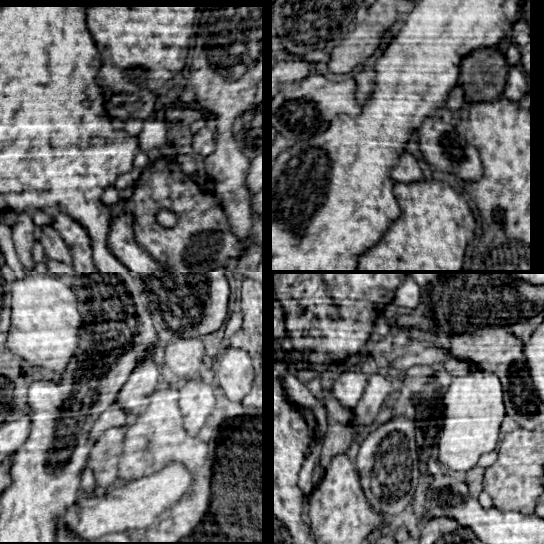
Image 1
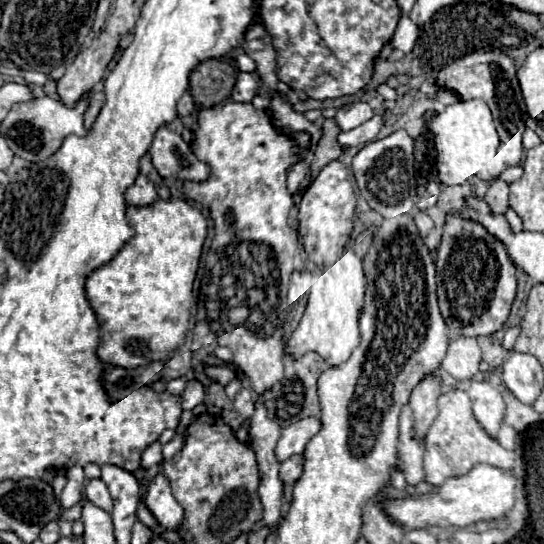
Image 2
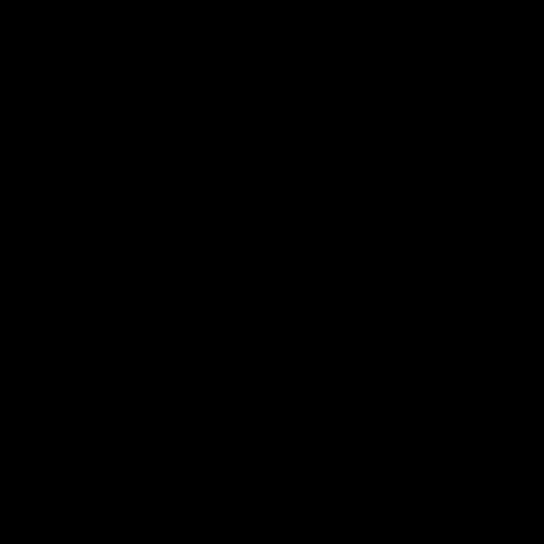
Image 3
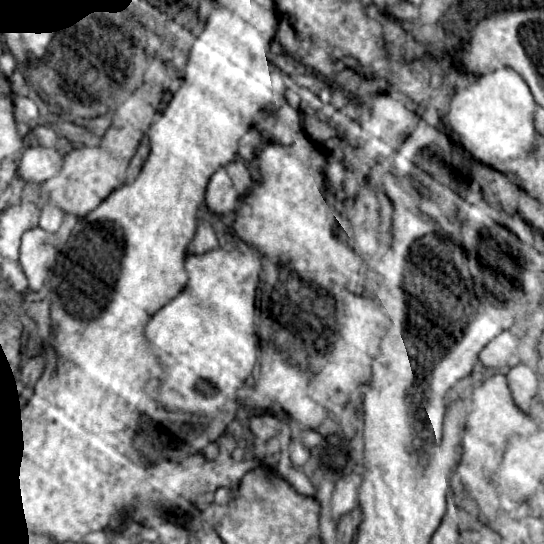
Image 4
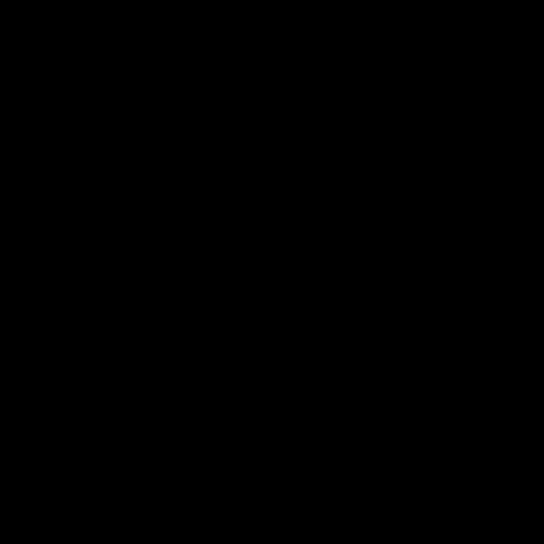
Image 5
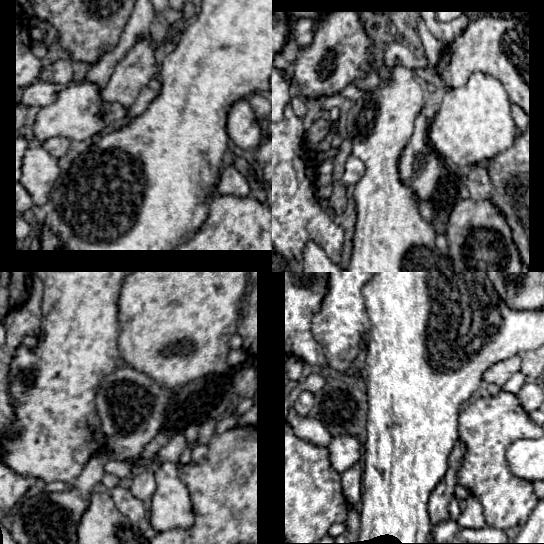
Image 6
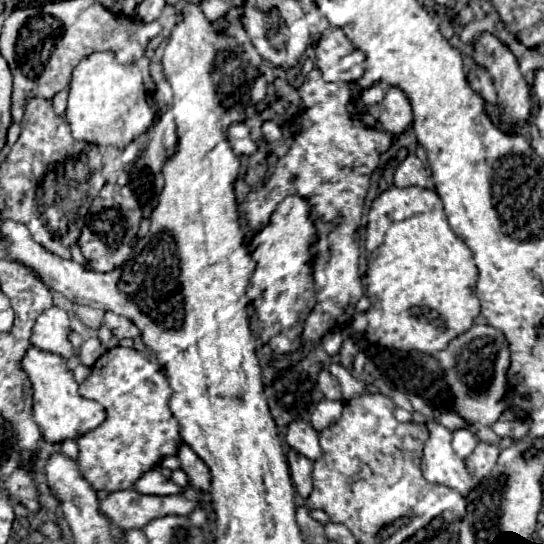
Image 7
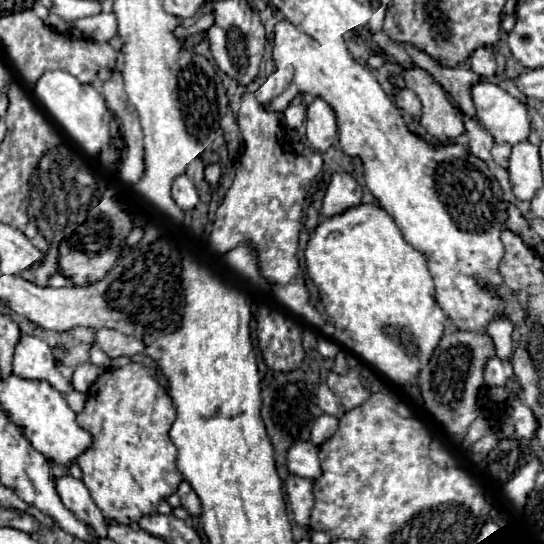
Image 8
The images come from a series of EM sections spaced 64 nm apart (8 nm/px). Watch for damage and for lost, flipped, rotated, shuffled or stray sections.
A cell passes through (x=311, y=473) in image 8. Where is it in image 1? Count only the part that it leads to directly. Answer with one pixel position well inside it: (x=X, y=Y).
(x=0, y=445)

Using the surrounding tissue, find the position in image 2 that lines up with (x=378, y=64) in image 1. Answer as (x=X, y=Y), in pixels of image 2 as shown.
(x=110, y=82)

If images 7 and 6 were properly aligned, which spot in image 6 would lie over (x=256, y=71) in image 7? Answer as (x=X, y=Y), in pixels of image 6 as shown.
(x=341, y=112)

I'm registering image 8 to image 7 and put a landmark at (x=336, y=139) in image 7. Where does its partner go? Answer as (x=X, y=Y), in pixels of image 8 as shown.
(x=266, y=174)

